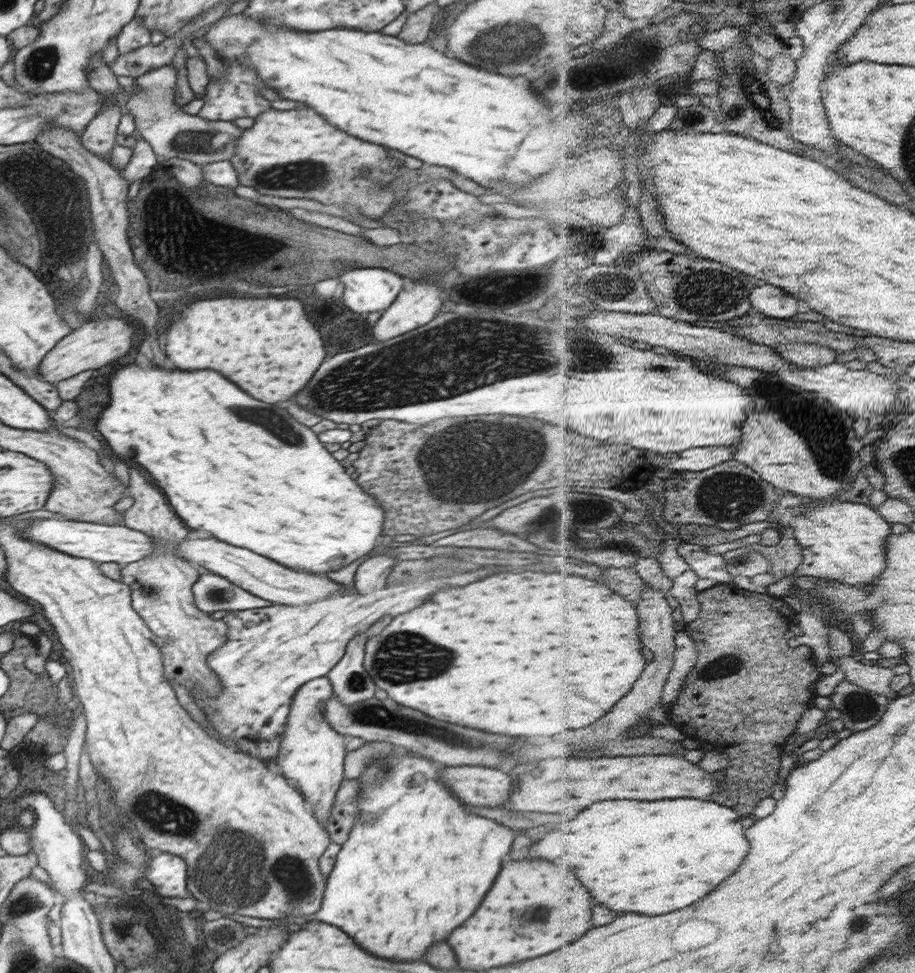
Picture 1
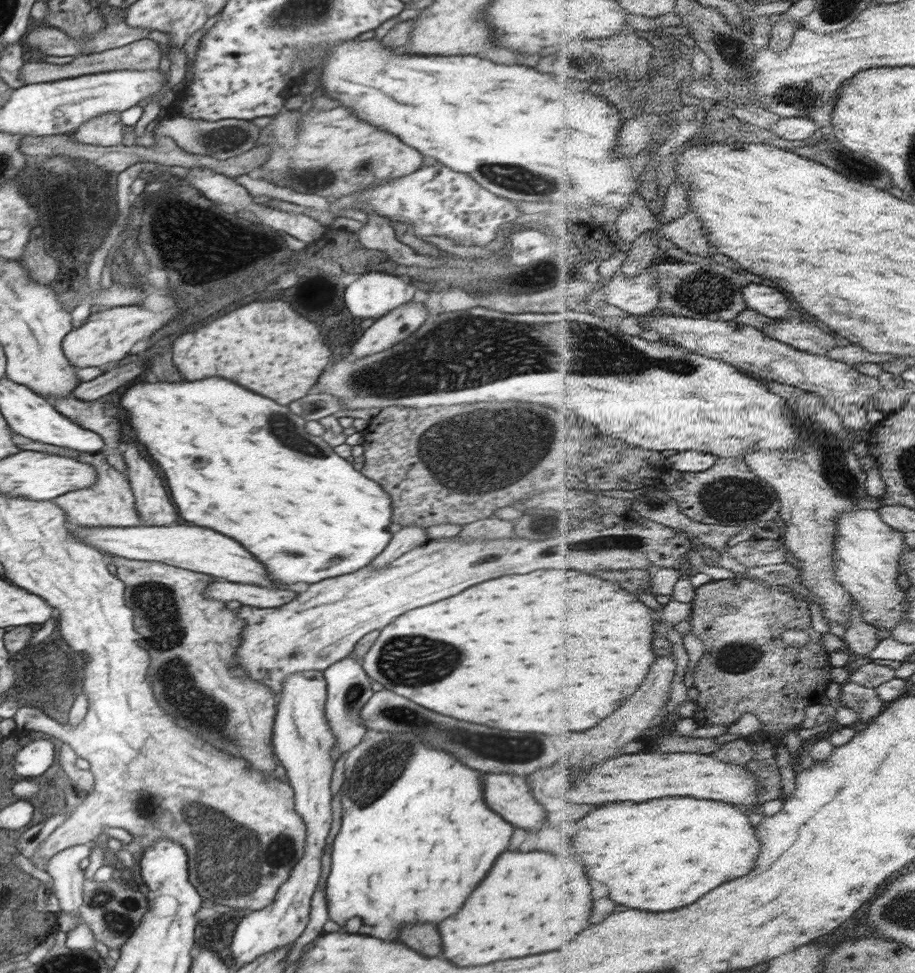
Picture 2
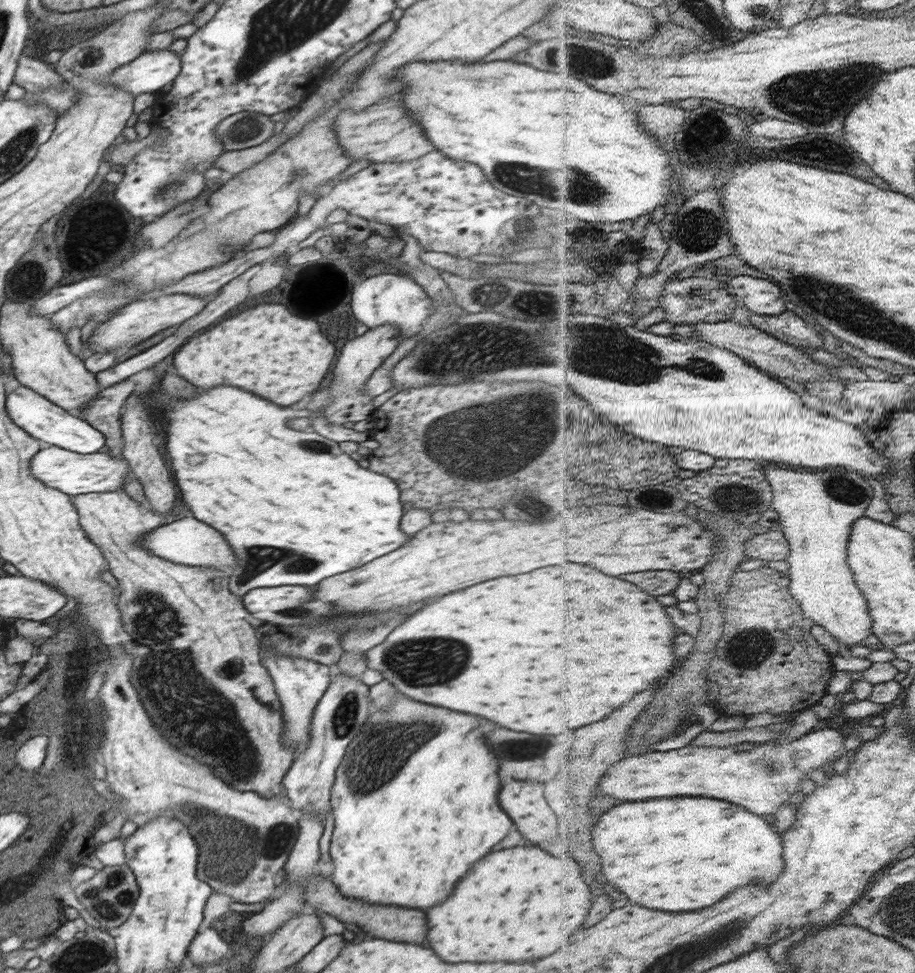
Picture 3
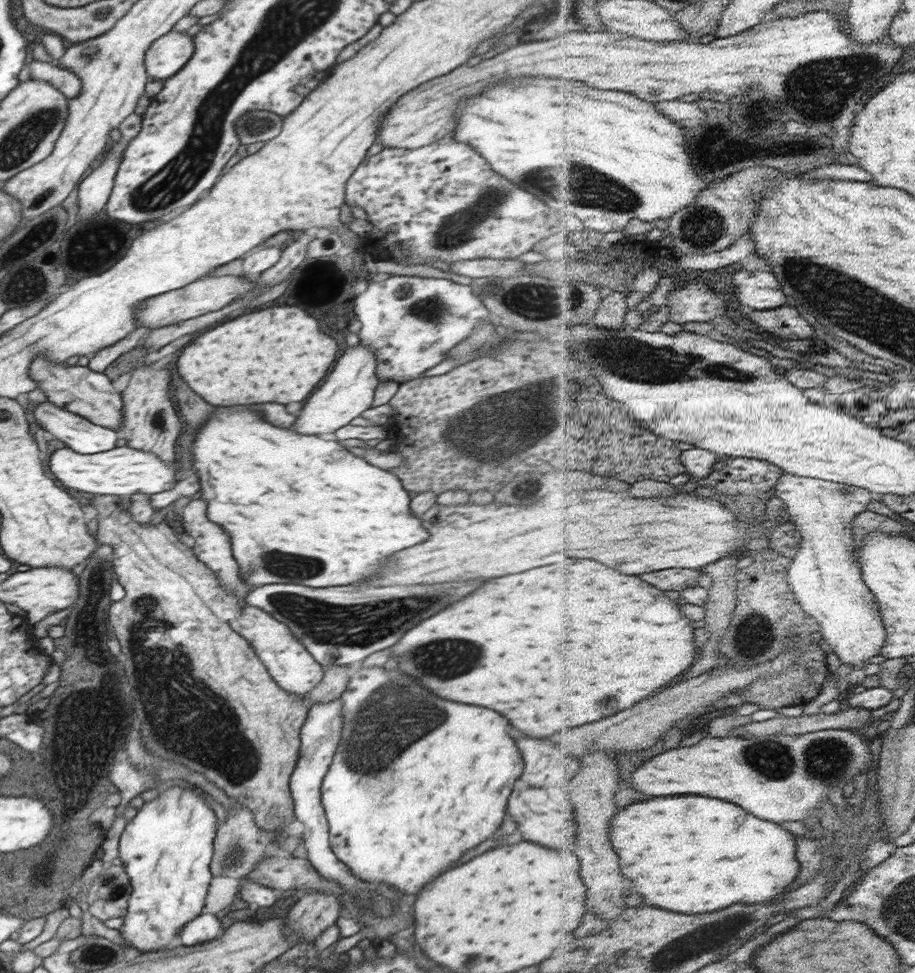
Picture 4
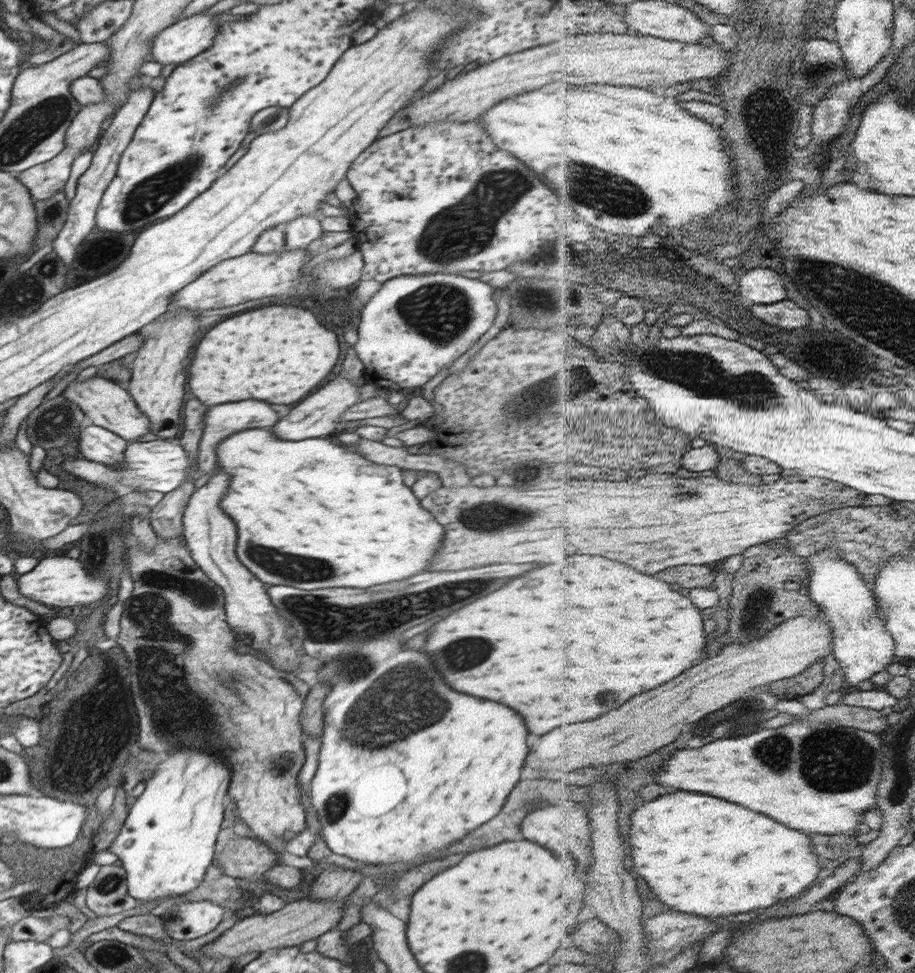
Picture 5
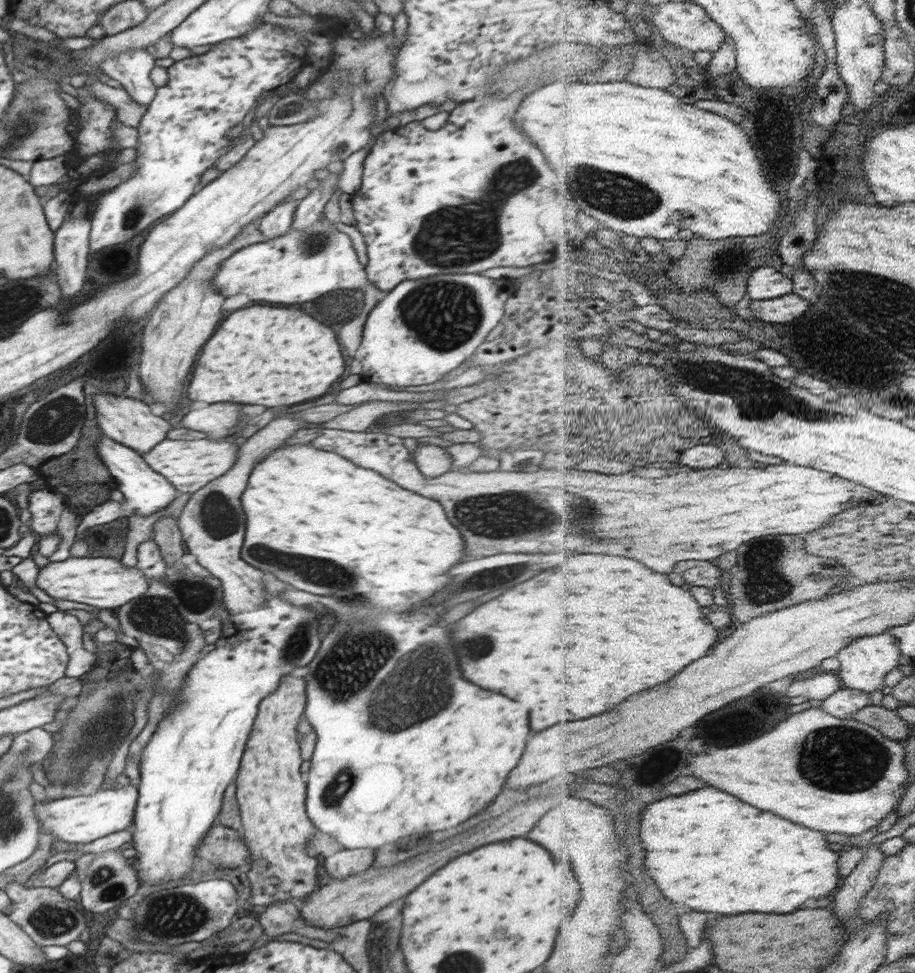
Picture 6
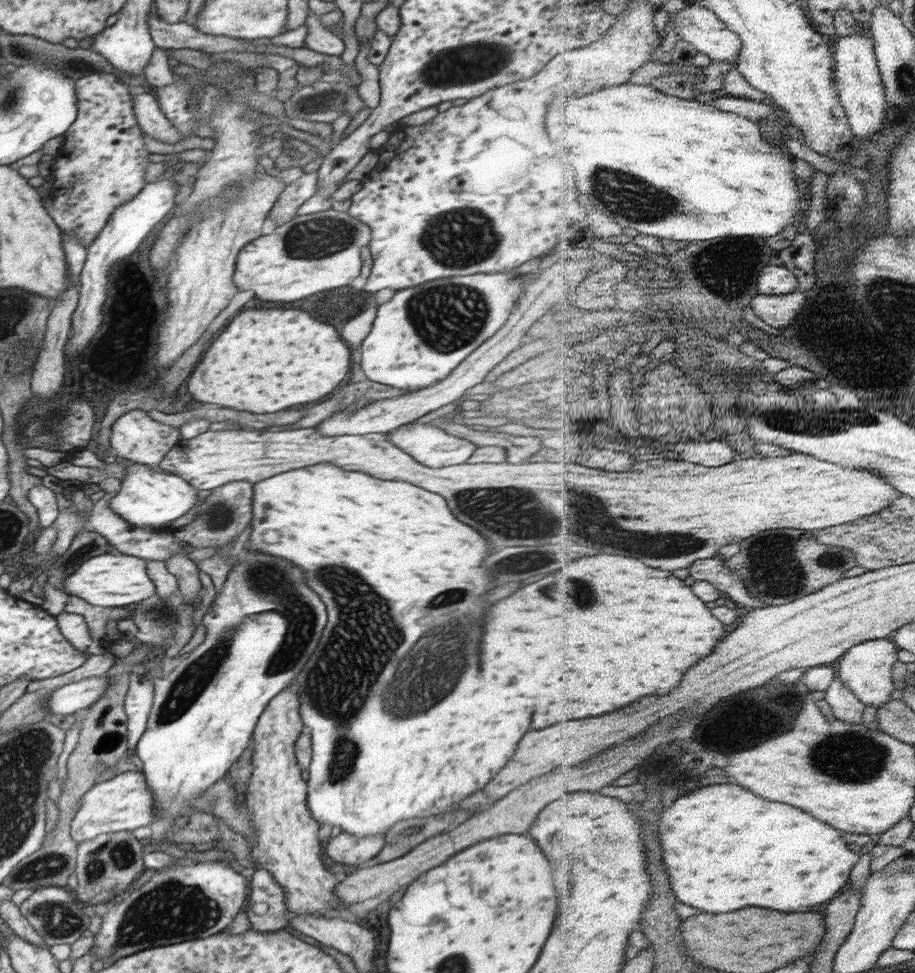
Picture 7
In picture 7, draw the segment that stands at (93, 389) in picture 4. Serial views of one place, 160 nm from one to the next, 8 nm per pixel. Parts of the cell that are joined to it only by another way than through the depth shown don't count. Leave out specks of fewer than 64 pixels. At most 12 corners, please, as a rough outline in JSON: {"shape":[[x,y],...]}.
{"shape":[[130,410],[114,421],[118,458],[154,467],[178,428]]}

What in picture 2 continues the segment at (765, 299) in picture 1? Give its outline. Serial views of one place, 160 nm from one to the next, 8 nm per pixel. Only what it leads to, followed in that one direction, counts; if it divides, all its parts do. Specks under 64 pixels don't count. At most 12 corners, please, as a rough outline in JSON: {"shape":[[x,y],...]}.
{"shape":[[750,284],[750,309],[772,318],[790,314],[784,292]]}

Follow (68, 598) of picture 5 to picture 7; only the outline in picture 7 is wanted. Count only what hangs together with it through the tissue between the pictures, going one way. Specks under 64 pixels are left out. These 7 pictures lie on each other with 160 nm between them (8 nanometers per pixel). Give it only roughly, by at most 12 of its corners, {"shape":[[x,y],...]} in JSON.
{"shape":[[102,554],[63,580],[94,606],[155,593],[146,559]]}

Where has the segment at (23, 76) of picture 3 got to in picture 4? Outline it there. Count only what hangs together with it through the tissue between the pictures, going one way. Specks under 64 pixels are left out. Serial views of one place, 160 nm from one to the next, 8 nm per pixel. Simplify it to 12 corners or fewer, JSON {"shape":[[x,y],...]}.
{"shape":[[49,62],[27,64],[30,78],[45,80],[69,99],[81,80]]}

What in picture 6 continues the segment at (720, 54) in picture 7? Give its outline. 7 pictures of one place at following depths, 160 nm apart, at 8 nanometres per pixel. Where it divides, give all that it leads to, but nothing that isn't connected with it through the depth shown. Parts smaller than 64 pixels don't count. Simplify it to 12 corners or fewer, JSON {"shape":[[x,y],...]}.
{"shape":[[666,2],[650,20],[680,50],[717,53],[724,27],[702,6]]}

